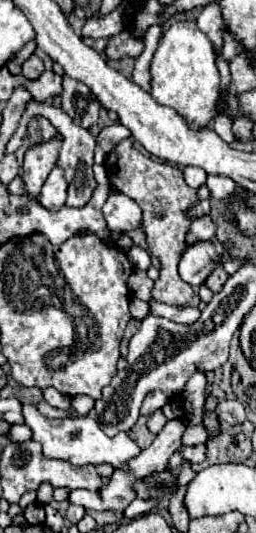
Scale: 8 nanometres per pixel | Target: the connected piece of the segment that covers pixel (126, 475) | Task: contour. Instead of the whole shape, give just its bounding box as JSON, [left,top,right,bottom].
[69,419,185,511]

